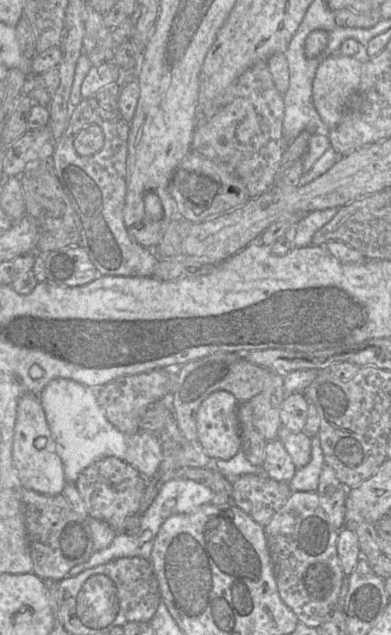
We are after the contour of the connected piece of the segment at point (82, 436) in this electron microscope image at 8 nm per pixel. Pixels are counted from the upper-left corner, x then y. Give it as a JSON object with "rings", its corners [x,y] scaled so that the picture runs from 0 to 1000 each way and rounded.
{"rings":[[[143,595],[130,598],[102,620],[102,631],[115,649],[130,685],[143,696],[143,710],[151,717],[166,745],[169,759],[192,761],[205,745],[235,729],[271,721],[299,720],[350,739],[371,753],[386,753],[404,740],[417,723],[414,702],[404,682],[355,679],[345,683],[320,683],[304,679],[274,660],[248,630],[248,619],[192,600]]]}

